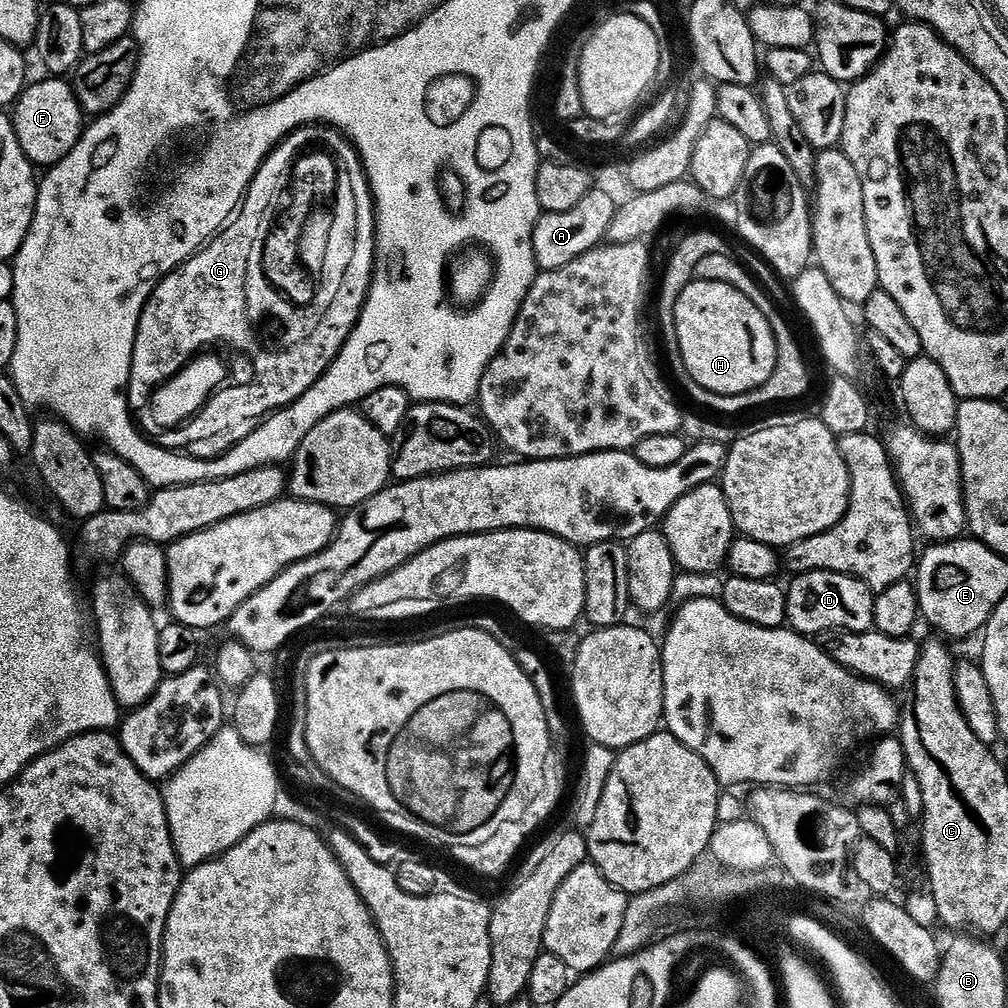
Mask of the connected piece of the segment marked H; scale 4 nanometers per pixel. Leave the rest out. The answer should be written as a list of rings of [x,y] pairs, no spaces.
[[[694,279],[676,303],[676,333],[686,370],[714,394],[737,396],[762,386],[774,372],[776,344],[766,318],[734,286]]]

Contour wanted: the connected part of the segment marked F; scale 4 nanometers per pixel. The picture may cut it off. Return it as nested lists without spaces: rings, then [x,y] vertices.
[[[44,78],[41,84],[29,83],[14,104],[14,111],[10,119],[12,125],[16,127],[16,137],[22,146],[22,150],[28,155],[33,165],[55,166],[60,161],[66,159],[70,150],[80,141],[86,127],[86,114],[80,108],[79,102],[76,101],[76,89],[71,83],[67,84],[64,78]]]

